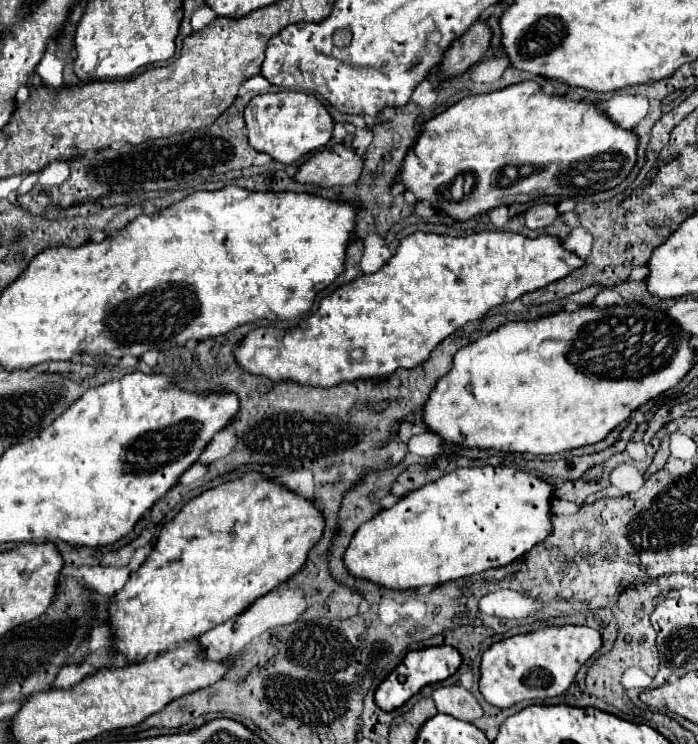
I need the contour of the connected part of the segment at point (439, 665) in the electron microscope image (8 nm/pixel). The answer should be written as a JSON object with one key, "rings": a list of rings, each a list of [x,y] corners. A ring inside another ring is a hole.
{"rings":[[[440,645],[440,647],[424,647],[424,649],[416,649],[406,653],[404,661],[394,669],[394,673],[390,673],[390,677],[386,677],[386,681],[382,681],[382,685],[378,685],[374,697],[376,697],[376,705],[382,711],[392,711],[394,707],[404,705],[414,693],[418,693],[424,685],[436,683],[436,681],[444,681],[448,679],[452,673],[456,673],[456,669],[460,667],[462,657],[454,647],[448,645]]]}

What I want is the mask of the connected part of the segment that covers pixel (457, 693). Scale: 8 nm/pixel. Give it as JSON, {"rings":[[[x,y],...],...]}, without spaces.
{"rings":[[[462,685],[436,687],[436,689],[432,689],[432,699],[440,713],[452,715],[462,721],[472,723],[474,719],[480,719],[484,715],[482,707],[474,699],[474,695],[470,691],[466,691]]]}

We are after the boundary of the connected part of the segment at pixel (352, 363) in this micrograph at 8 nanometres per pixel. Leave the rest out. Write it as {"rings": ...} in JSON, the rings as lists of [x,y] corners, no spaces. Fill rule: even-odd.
{"rings":[[[482,231],[482,233],[472,233],[472,235],[466,235],[466,237],[448,237],[448,235],[434,235],[434,233],[412,233],[408,237],[404,237],[396,249],[396,253],[392,255],[392,259],[376,273],[370,273],[370,275],[360,275],[358,279],[338,287],[336,291],[332,291],[330,295],[326,295],[322,301],[320,301],[320,307],[314,315],[302,319],[296,327],[288,329],[288,331],[280,331],[280,329],[274,329],[274,327],[258,327],[254,331],[250,331],[242,341],[240,345],[234,349],[234,357],[238,361],[238,365],[242,369],[246,369],[248,373],[254,373],[254,375],[264,375],[264,377],[270,377],[272,381],[298,381],[298,383],[304,383],[304,385],[316,385],[316,387],[332,387],[332,385],[338,385],[338,383],[344,383],[344,381],[354,381],[354,379],[372,379],[372,377],[384,377],[384,375],[390,375],[394,373],[396,369],[414,369],[416,365],[420,365],[422,361],[426,361],[426,357],[430,355],[430,351],[440,343],[444,341],[450,333],[454,333],[456,329],[460,329],[462,325],[466,325],[468,321],[476,321],[476,319],[482,319],[486,315],[488,309],[492,307],[498,307],[502,303],[508,303],[508,301],[514,301],[518,299],[520,295],[524,293],[530,293],[530,291],[536,291],[540,287],[546,287],[548,283],[552,281],[558,281],[562,277],[566,277],[568,273],[576,271],[578,267],[582,267],[584,261],[580,257],[576,257],[574,253],[566,251],[560,243],[560,239],[556,237],[550,237],[550,235],[540,235],[536,239],[528,239],[528,237],[522,237],[518,233],[510,233],[510,231]]]}

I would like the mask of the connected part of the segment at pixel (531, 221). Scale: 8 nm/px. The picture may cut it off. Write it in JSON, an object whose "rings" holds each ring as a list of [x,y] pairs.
{"rings":[[[536,203],[524,213],[524,225],[528,229],[542,229],[558,217],[558,211],[550,203]]]}

